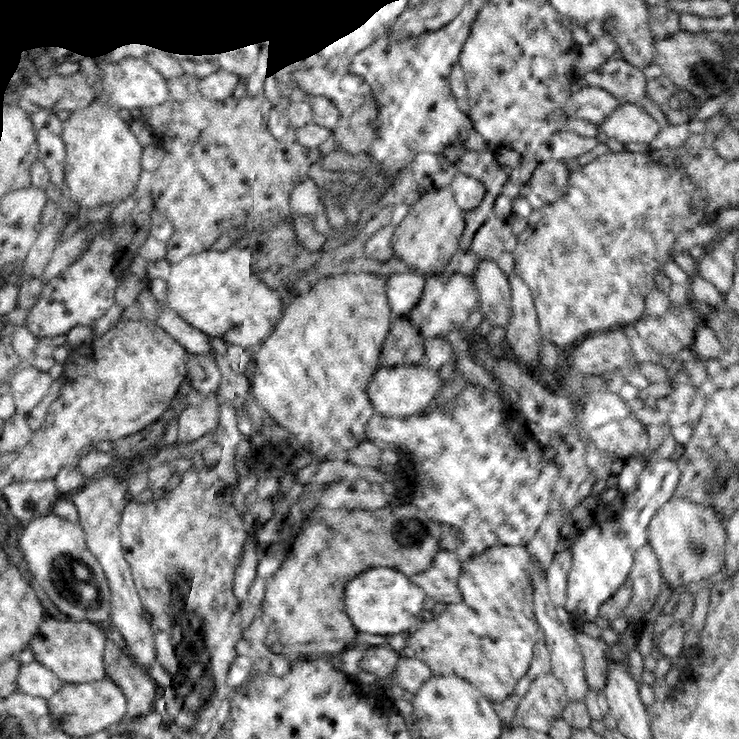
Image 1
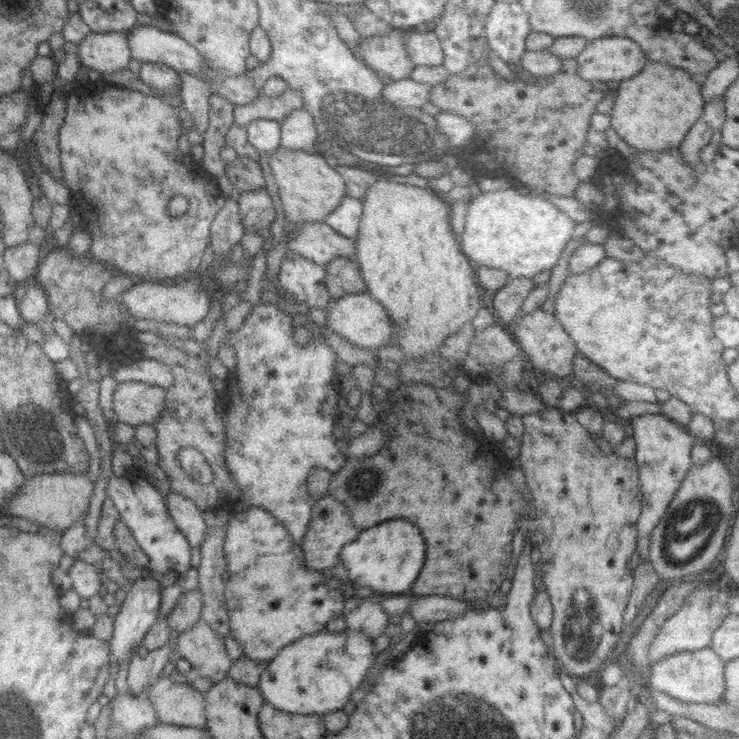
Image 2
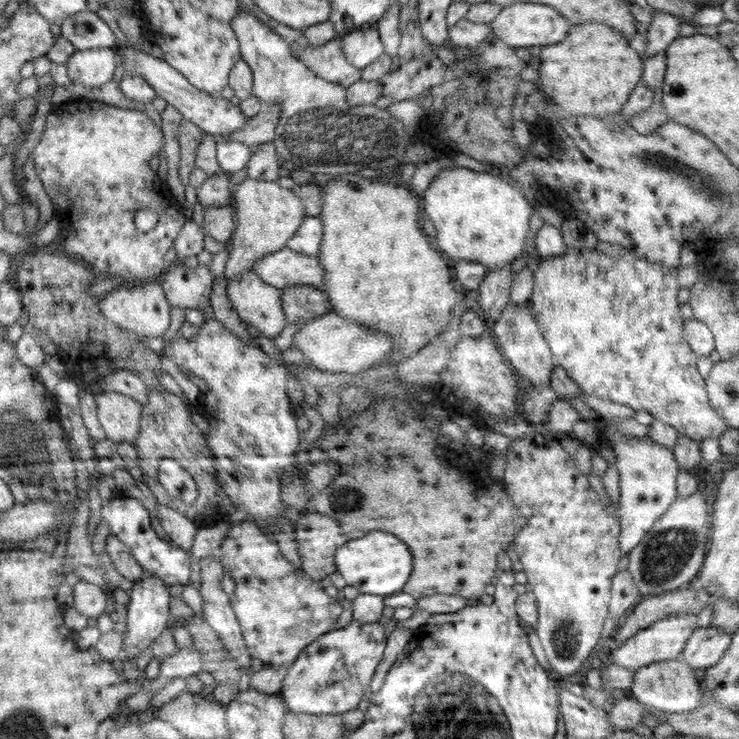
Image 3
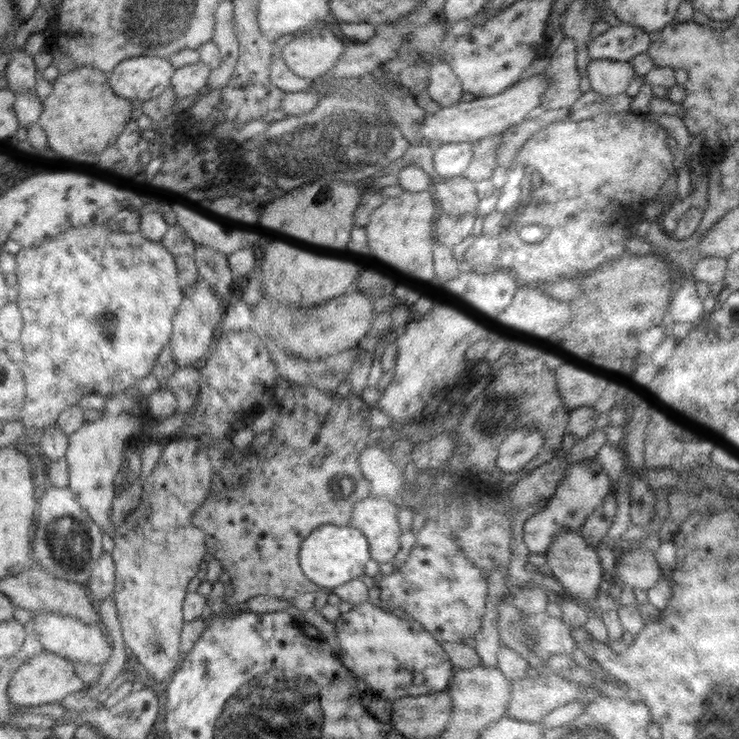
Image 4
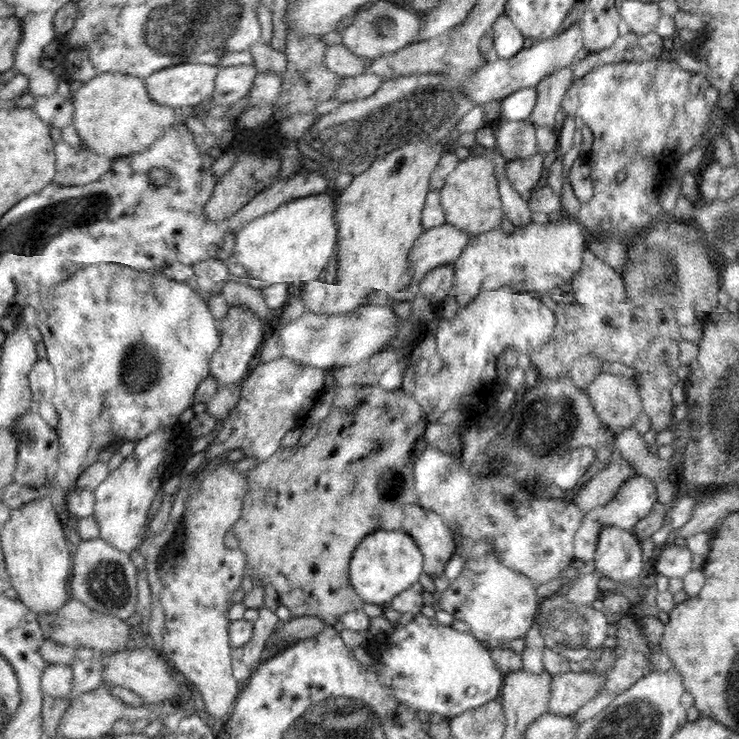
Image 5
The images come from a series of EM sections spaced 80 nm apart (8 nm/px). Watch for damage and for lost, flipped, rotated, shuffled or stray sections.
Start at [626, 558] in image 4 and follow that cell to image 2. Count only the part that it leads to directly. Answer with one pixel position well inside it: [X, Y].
[86, 582]

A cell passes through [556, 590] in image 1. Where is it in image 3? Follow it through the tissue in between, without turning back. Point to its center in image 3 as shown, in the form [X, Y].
[180, 529]

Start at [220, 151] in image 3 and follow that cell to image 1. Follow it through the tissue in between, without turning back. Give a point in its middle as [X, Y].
[468, 192]

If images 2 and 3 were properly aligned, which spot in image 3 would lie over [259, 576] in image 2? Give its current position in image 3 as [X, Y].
[261, 587]

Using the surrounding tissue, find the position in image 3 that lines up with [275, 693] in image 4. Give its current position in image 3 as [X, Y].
[455, 692]

